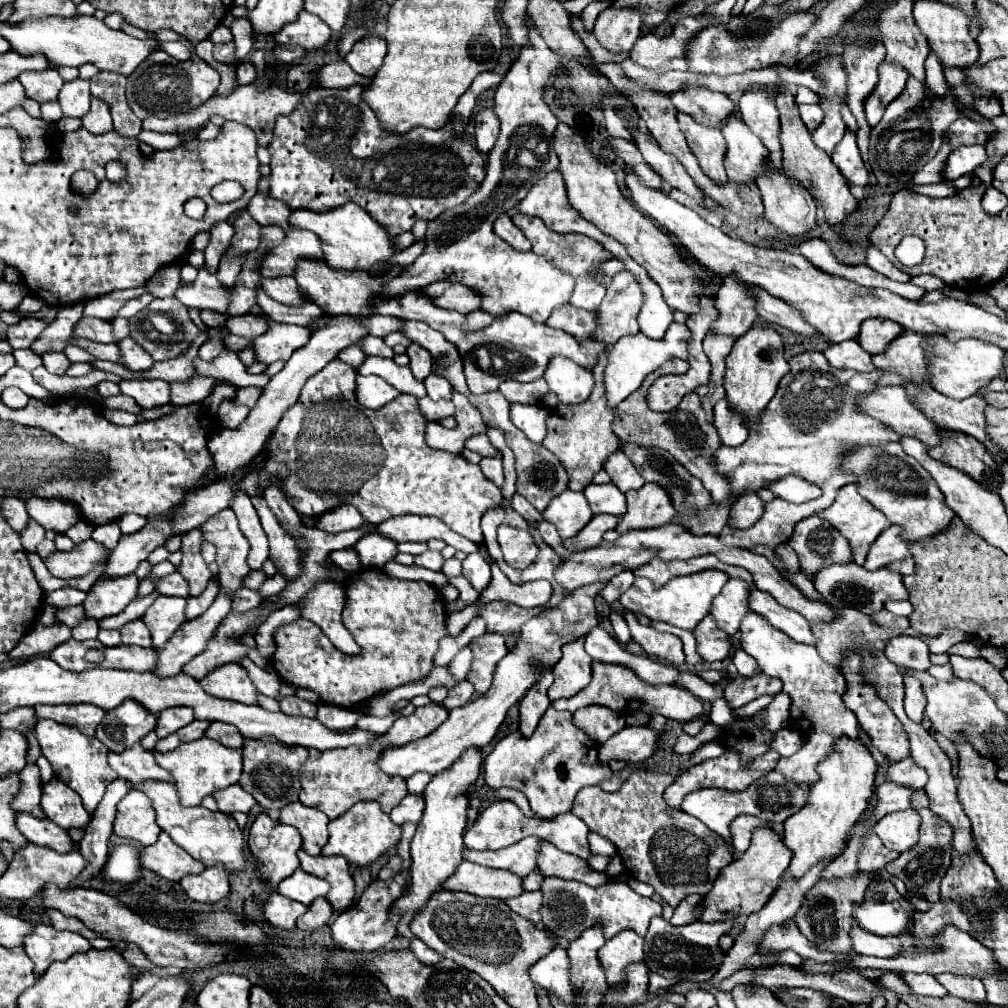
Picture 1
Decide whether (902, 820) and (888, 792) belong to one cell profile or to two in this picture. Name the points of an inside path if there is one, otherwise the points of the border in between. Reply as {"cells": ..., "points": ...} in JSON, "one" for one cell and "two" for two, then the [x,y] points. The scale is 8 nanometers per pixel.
{"cells":"two","points":[[874,823],[879,822],[889,813],[908,809],[916,790]]}

